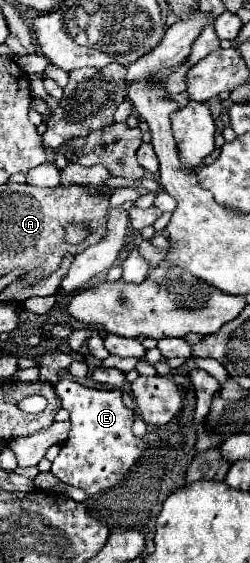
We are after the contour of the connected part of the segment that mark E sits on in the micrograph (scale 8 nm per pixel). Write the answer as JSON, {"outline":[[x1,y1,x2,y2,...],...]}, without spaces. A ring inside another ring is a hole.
{"outline":[[65,378,55,384,55,392,61,398,63,408,71,414,71,430,59,456,53,460,51,472,61,482,77,486,91,496,113,488,125,478,145,450,145,442,131,432,135,420,133,410,123,404,119,390,95,390]]}

